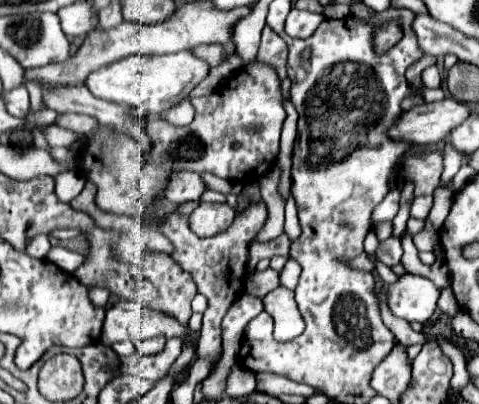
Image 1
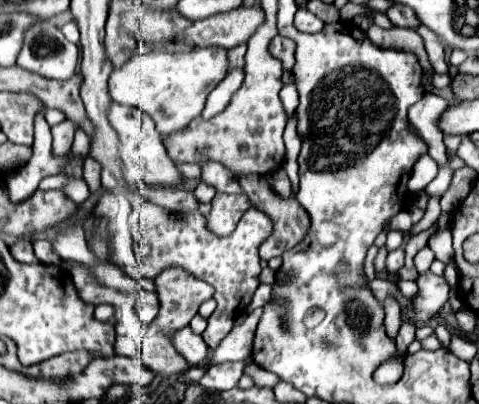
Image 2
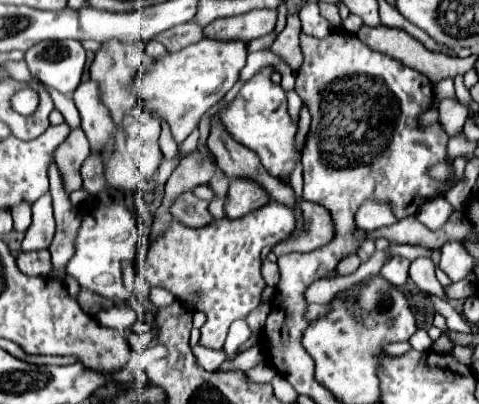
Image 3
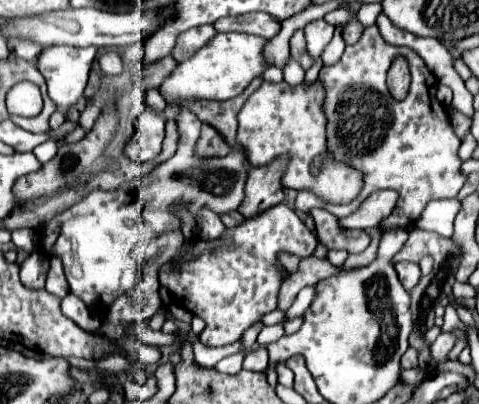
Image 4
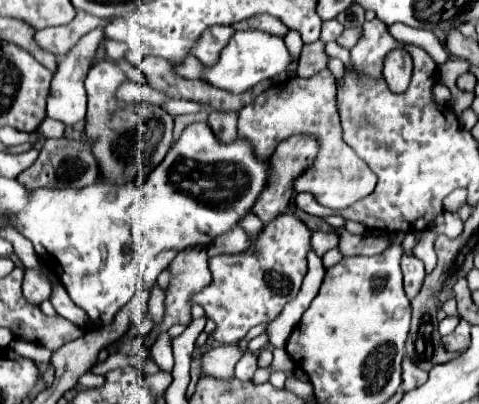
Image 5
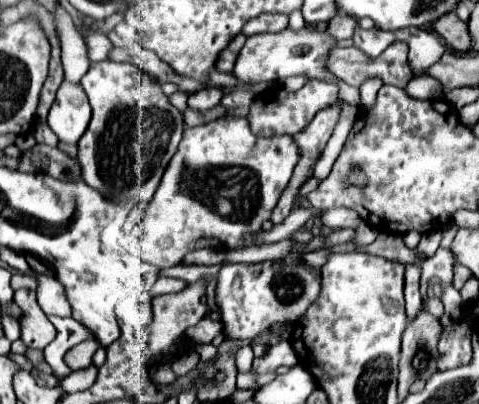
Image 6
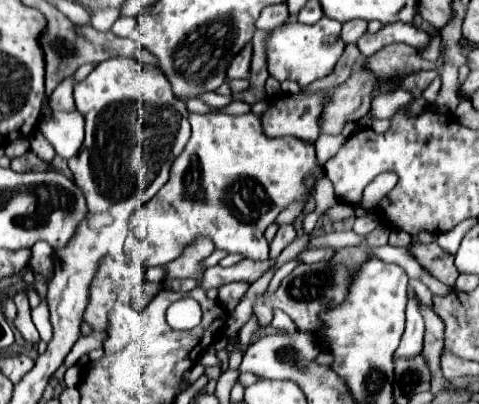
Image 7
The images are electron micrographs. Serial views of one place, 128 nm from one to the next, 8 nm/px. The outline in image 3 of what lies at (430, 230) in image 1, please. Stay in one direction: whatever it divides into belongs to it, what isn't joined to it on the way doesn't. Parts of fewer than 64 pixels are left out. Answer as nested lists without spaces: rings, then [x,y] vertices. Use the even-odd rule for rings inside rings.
[[[422,256],[422,258],[412,260],[412,264],[410,264],[410,278],[422,292],[430,292],[430,294],[436,294],[438,298],[444,298],[442,284],[436,280],[434,270],[436,270],[436,264],[432,262],[432,258]]]

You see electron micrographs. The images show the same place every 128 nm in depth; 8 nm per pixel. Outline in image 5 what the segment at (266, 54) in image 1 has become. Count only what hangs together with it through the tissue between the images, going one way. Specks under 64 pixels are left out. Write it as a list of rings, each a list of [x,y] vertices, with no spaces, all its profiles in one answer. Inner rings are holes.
[[[320,40],[304,44],[300,52],[300,66],[298,66],[298,76],[312,76],[320,70],[324,70],[328,64],[328,56],[324,52],[324,44]]]

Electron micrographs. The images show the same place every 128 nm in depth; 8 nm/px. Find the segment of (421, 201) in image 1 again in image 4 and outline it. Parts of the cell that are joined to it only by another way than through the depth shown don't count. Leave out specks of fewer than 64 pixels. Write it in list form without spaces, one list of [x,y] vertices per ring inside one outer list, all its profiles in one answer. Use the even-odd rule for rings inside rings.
[[[378,190],[370,194],[354,214],[342,218],[340,224],[344,228],[376,228],[384,218],[392,214],[396,200],[398,194],[394,190]]]

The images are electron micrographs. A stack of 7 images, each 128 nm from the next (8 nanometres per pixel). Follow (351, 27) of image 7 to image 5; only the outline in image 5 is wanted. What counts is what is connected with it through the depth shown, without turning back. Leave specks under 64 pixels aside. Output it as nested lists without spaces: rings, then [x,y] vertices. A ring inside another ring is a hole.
[[[326,20],[322,22],[322,32],[320,32],[320,40],[322,42],[330,42],[330,40],[336,40],[340,34],[342,34],[344,26],[338,24],[336,20]]]

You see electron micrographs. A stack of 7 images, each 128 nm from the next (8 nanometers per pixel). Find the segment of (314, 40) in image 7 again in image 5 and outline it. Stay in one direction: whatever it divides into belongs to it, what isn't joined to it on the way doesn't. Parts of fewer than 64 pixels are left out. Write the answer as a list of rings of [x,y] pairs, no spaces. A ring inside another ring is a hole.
[[[256,30],[236,32],[232,40],[224,46],[224,50],[220,52],[218,62],[214,66],[204,66],[200,80],[214,84],[214,86],[224,86],[226,92],[240,94],[252,88],[254,84],[258,84],[260,80],[274,78],[286,72],[290,60],[292,60],[290,52],[280,36],[268,36],[266,32],[256,32]]]

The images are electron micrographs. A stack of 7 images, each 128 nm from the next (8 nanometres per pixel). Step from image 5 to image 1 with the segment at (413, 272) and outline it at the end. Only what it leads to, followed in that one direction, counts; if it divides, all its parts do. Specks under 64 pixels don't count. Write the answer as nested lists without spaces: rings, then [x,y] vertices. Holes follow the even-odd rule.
[[[390,236],[388,240],[380,242],[380,246],[378,246],[378,250],[376,250],[376,258],[378,258],[380,262],[384,262],[386,266],[390,266],[390,268],[396,266],[396,264],[400,262],[400,258],[402,258],[400,238]]]

